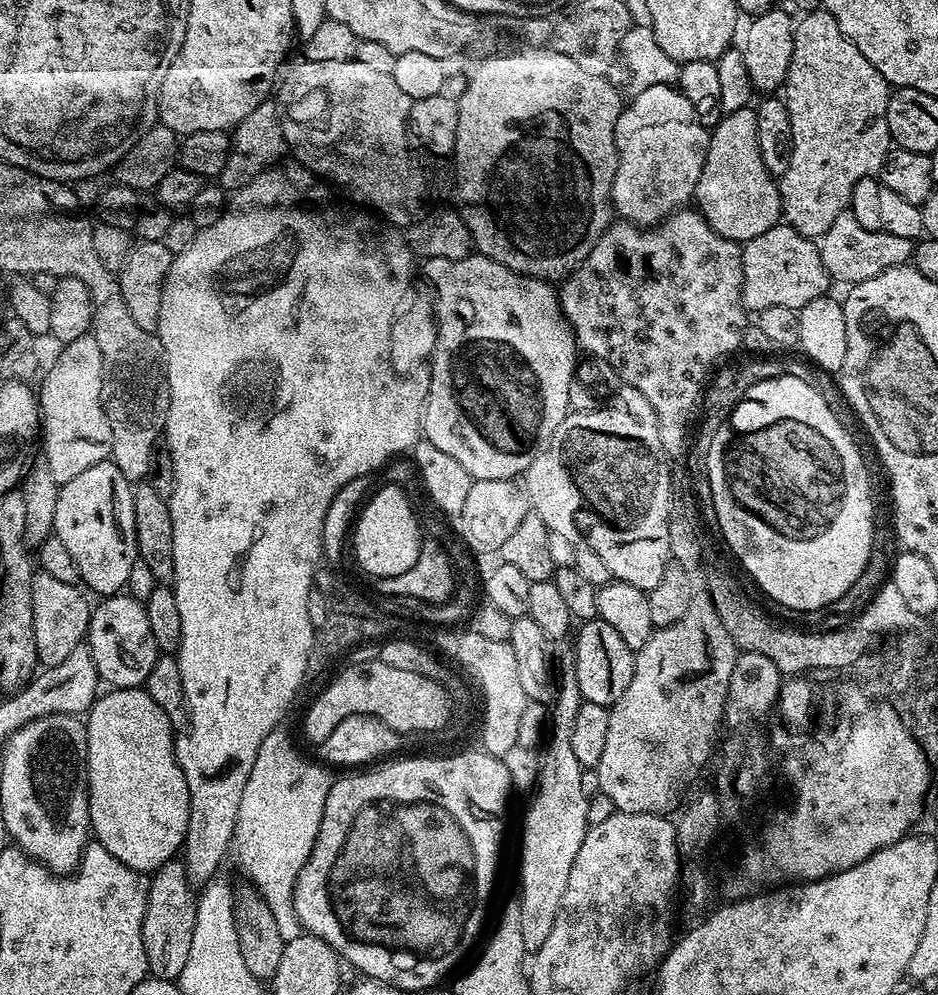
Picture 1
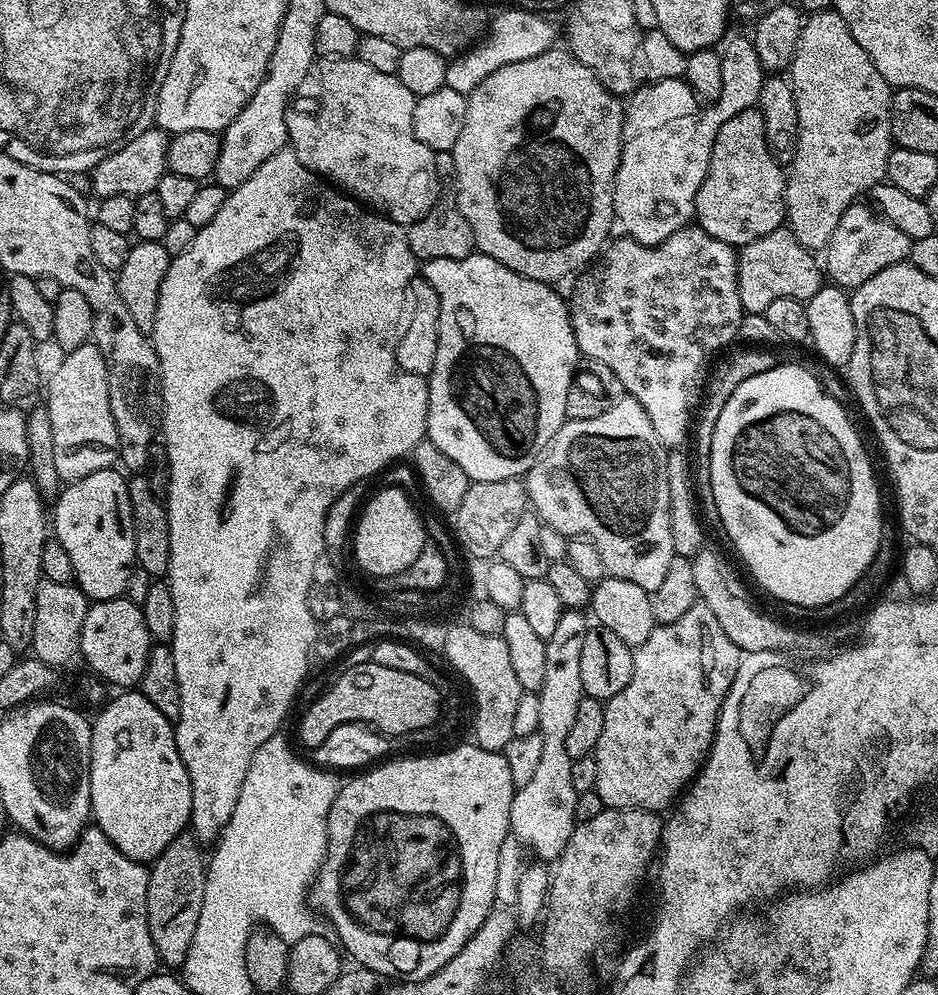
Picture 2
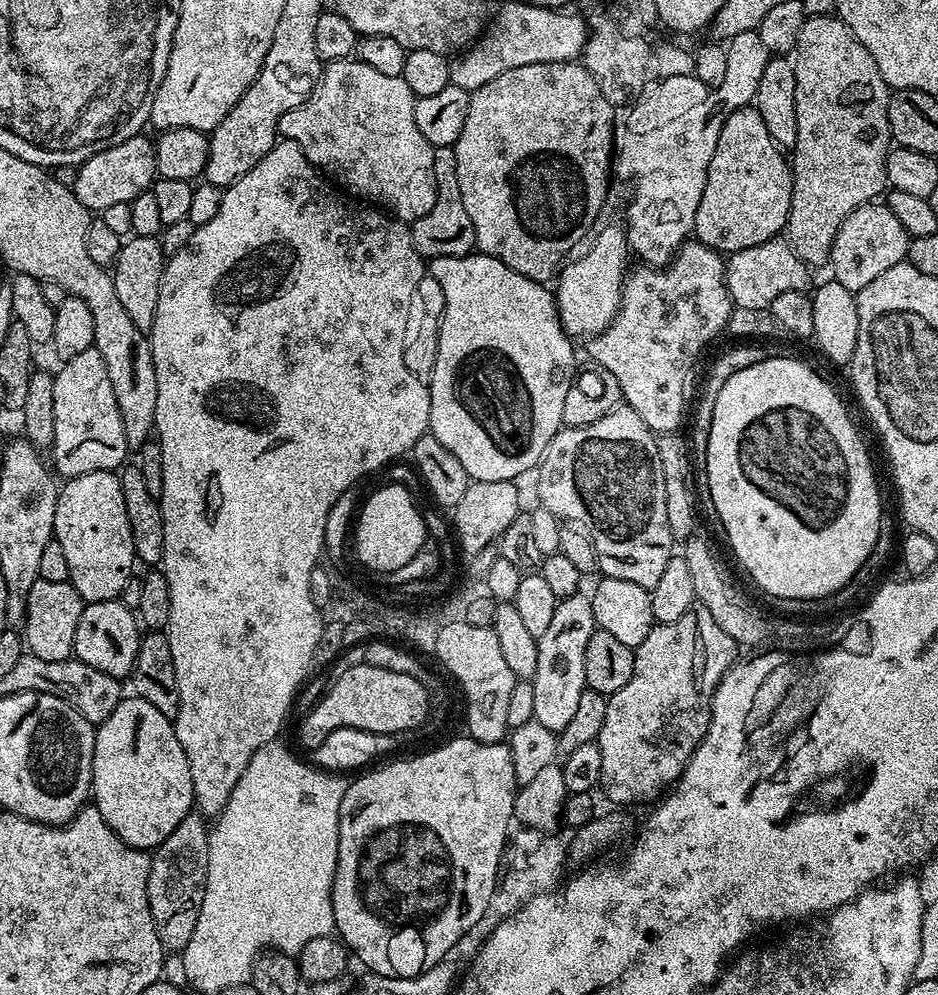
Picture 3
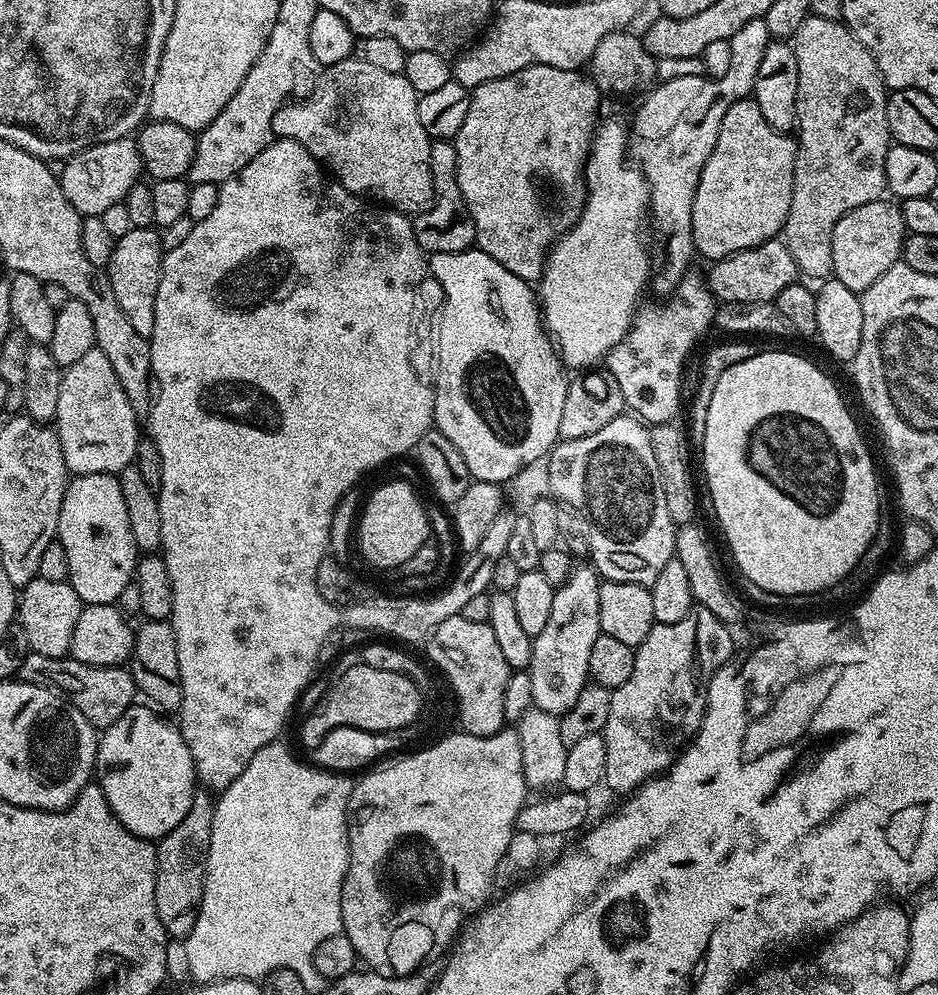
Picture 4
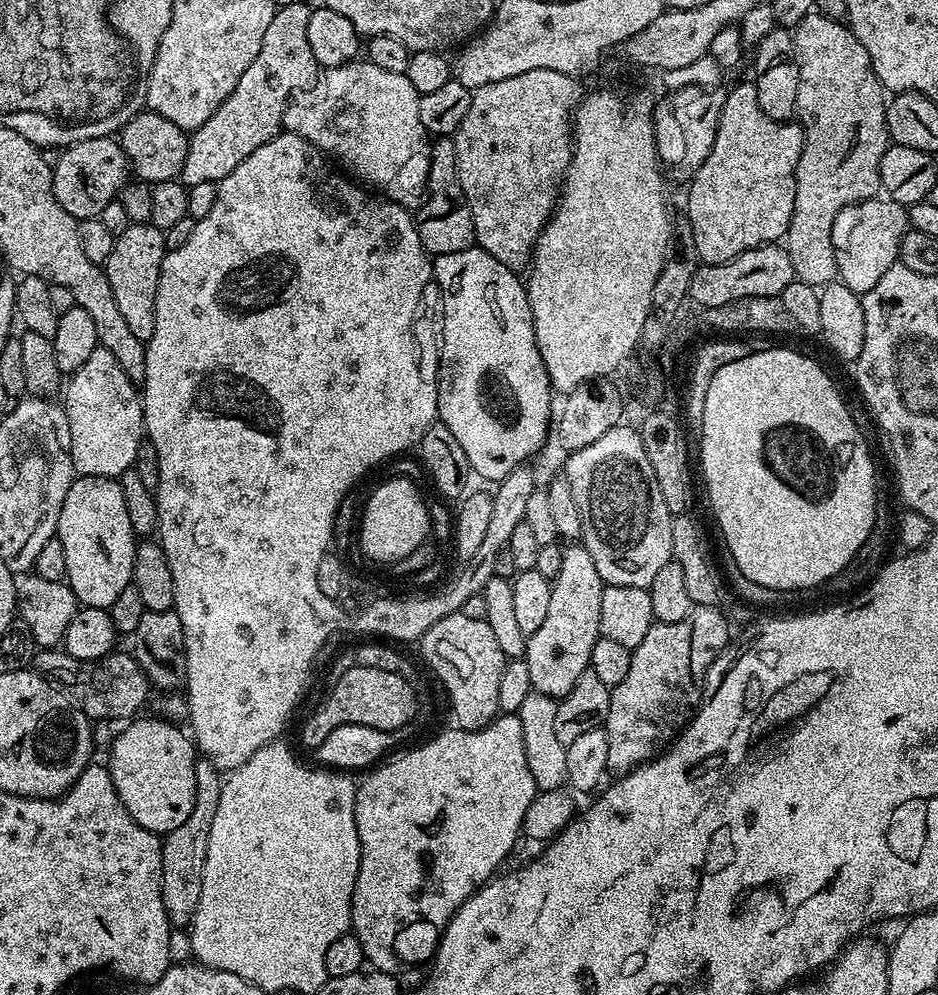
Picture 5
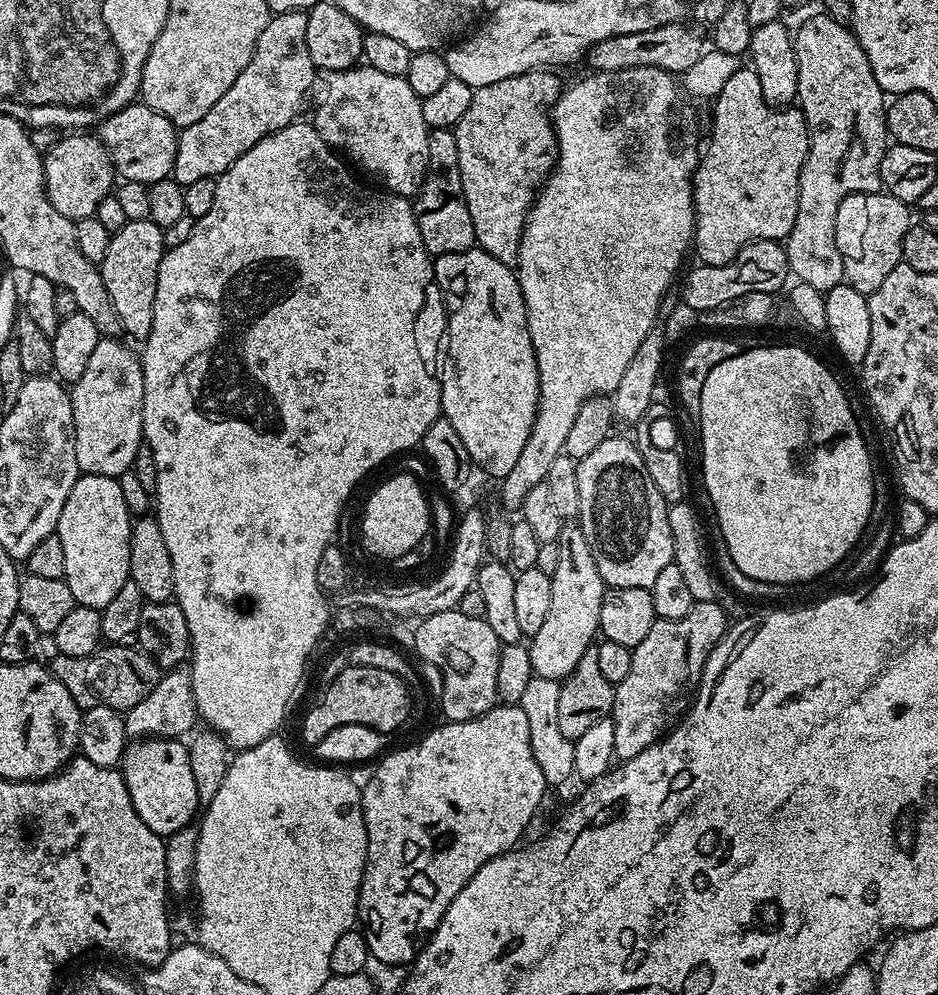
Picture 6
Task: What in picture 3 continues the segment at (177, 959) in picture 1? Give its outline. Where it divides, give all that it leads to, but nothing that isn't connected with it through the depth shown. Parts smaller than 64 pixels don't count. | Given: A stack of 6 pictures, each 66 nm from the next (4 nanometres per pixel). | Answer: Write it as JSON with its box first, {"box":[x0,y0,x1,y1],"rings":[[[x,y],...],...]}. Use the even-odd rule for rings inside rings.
{"box":[146,811,209,953],"rings":[[[190,811],[182,822],[178,822],[178,826],[174,826],[170,838],[166,838],[166,842],[159,844],[151,853],[152,865],[146,894],[154,918],[154,930],[158,930],[165,953],[183,953],[184,947],[190,942],[190,934],[194,934],[194,926],[198,926],[198,914],[208,877],[209,831],[209,821],[199,812]]]}

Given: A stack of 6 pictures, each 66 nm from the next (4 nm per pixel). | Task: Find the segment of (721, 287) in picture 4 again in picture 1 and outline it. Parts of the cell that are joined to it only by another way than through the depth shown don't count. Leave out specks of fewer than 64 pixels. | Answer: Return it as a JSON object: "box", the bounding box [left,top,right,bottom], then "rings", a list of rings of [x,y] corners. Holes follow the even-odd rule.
{"box":[742,222,830,314],"rings":[[[787,222],[776,224],[770,230],[766,230],[766,234],[758,234],[758,238],[747,241],[742,251],[744,253],[744,304],[753,313],[759,314],[762,310],[766,310],[766,306],[790,306],[799,310],[806,306],[806,302],[814,302],[814,298],[823,296],[829,291],[830,277],[822,262],[817,241],[813,237],[803,236]]]}

